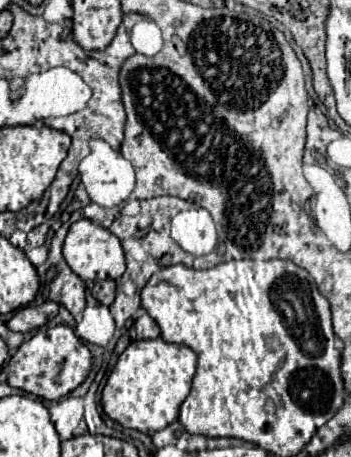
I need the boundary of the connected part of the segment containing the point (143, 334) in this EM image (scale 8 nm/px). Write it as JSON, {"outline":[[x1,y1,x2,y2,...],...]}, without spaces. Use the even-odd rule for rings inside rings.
{"outline":[[141,314,135,320,135,334,137,334,137,340,145,340,145,338,157,338,161,332,149,314]]}

